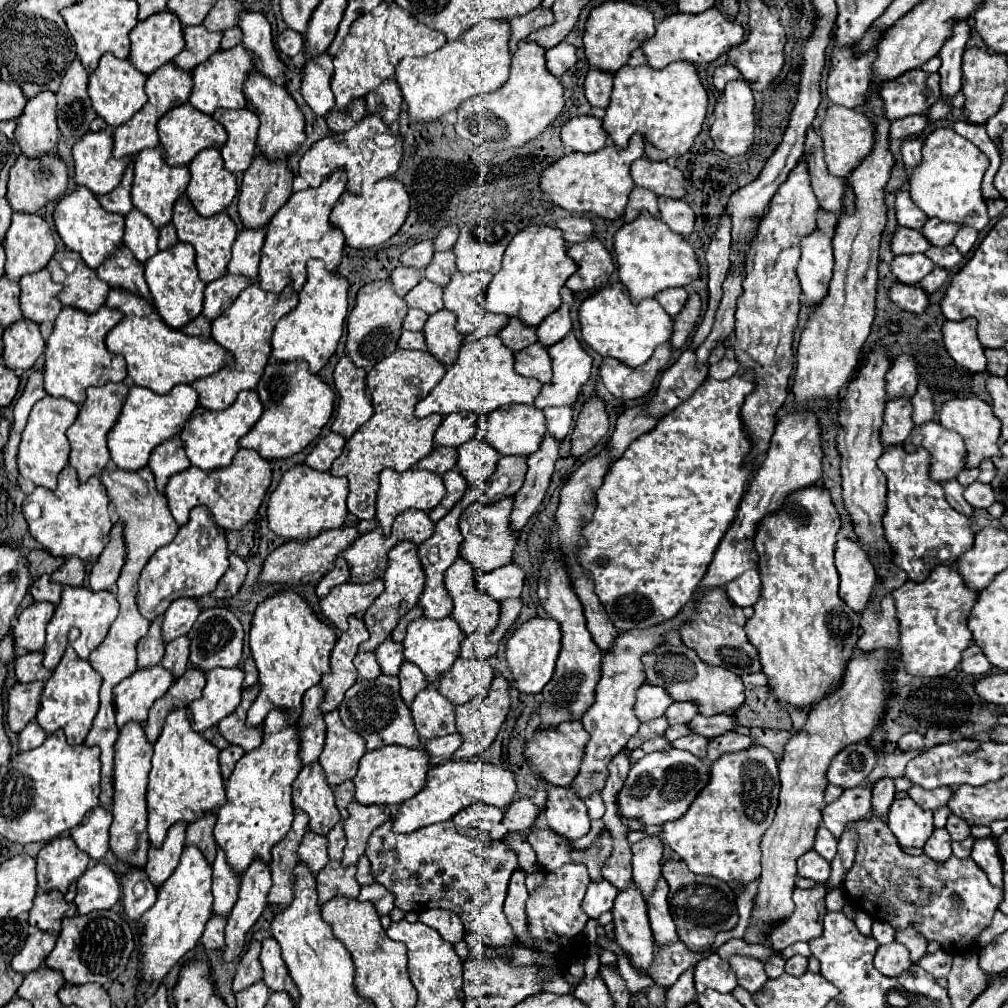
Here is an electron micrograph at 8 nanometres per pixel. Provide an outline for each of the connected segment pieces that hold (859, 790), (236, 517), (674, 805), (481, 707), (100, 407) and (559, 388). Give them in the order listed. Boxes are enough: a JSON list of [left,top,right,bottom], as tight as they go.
[[823,787,873,839],[165,449,271,531],[617,747,709,827],[453,673,511,759],[67,383,129,483],[535,331,593,409]]

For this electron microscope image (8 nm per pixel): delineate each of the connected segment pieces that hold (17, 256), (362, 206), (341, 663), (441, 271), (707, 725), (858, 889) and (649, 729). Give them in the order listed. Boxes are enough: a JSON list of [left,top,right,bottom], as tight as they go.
[[3,211,55,279],[331,177,411,249],[321,617,369,713],[425,251,457,287],[689,715,739,737],[843,819,1003,955],[627,717,669,749]]

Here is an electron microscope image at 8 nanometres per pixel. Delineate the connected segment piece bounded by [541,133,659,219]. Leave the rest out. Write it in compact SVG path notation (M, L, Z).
M635 133L629 139L629 147L625 147L625 149L607 145L593 153L571 153L571 155L561 157L559 161L555 161L549 169L545 169L545 173L541 177L541 187L555 205L567 209L569 213L593 211L605 219L619 219L619 217L623 217L625 205L629 199L629 207L633 207L635 211L645 209L653 217L657 217L659 215L657 195L649 189L635 187L631 173L629 173L631 163L635 159L643 157L643 153L645 153L645 139L639 133Z

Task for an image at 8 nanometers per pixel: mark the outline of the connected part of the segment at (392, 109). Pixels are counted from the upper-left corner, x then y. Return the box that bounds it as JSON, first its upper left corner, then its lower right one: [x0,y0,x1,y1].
[375,79,403,125]

